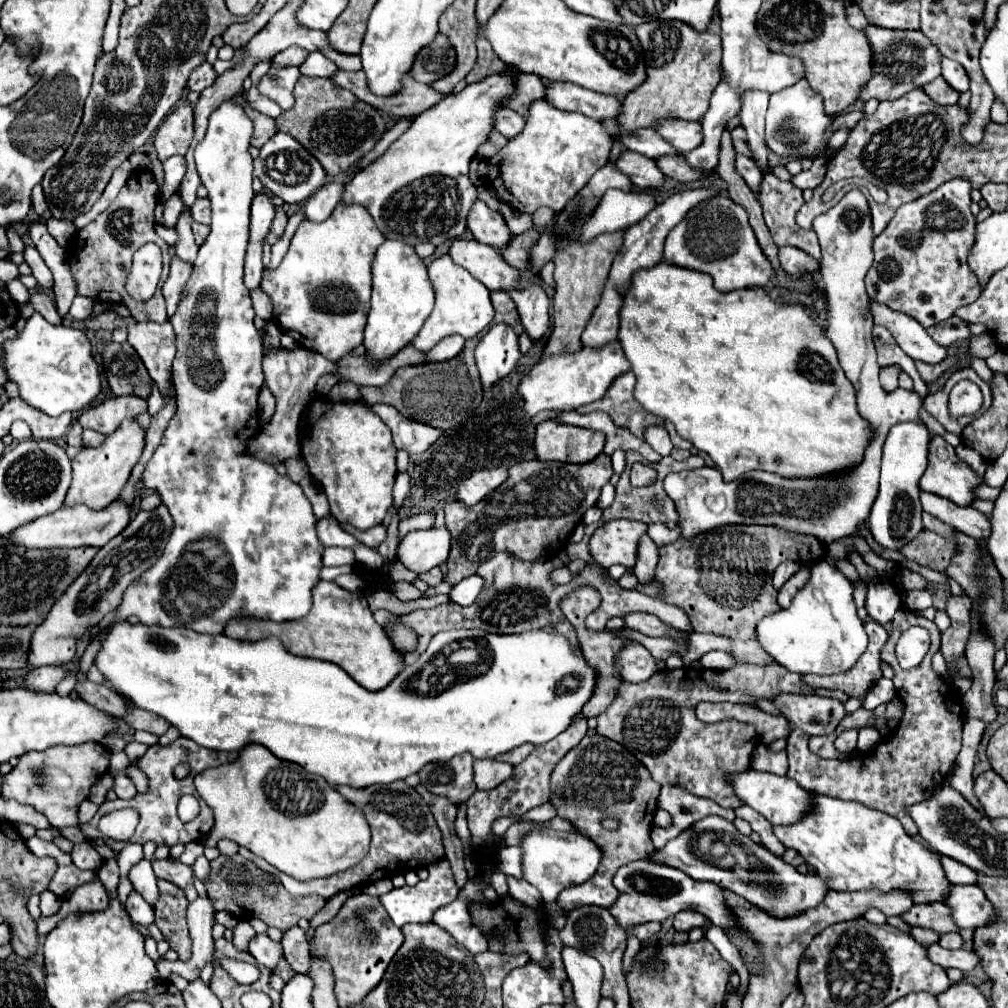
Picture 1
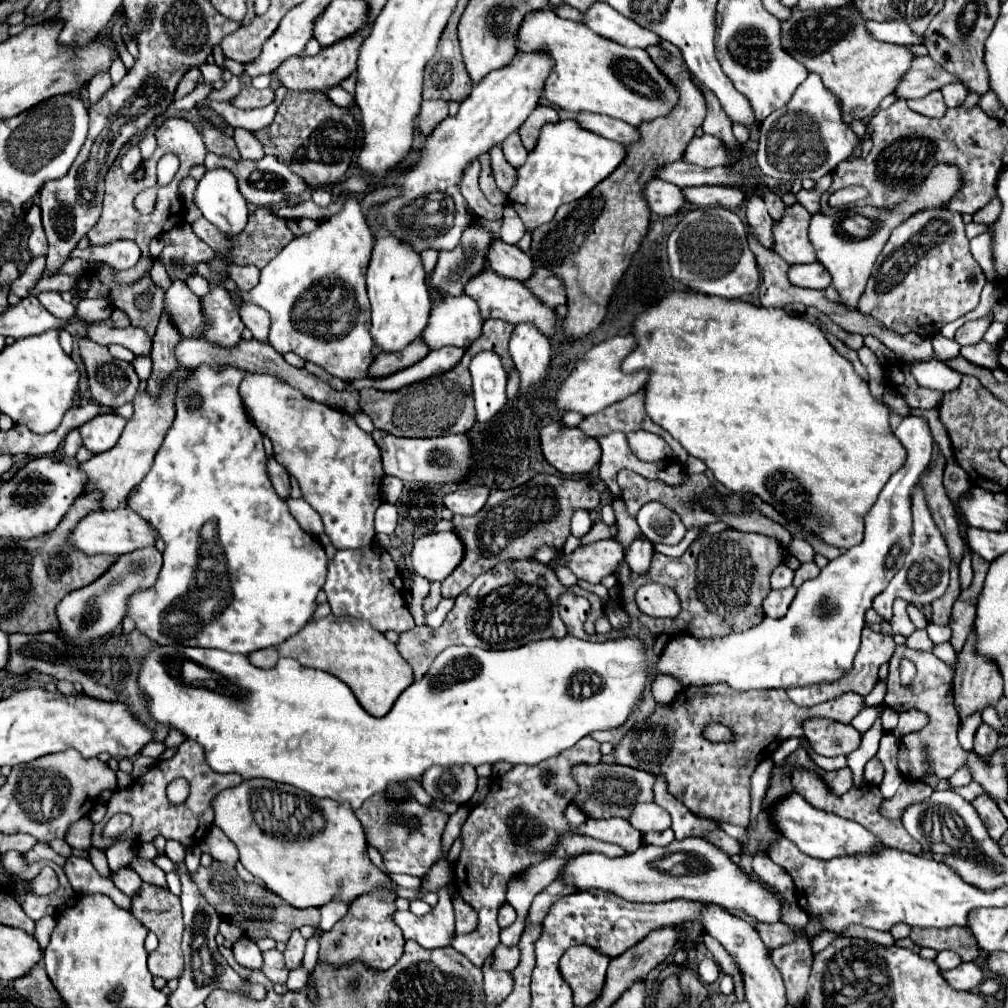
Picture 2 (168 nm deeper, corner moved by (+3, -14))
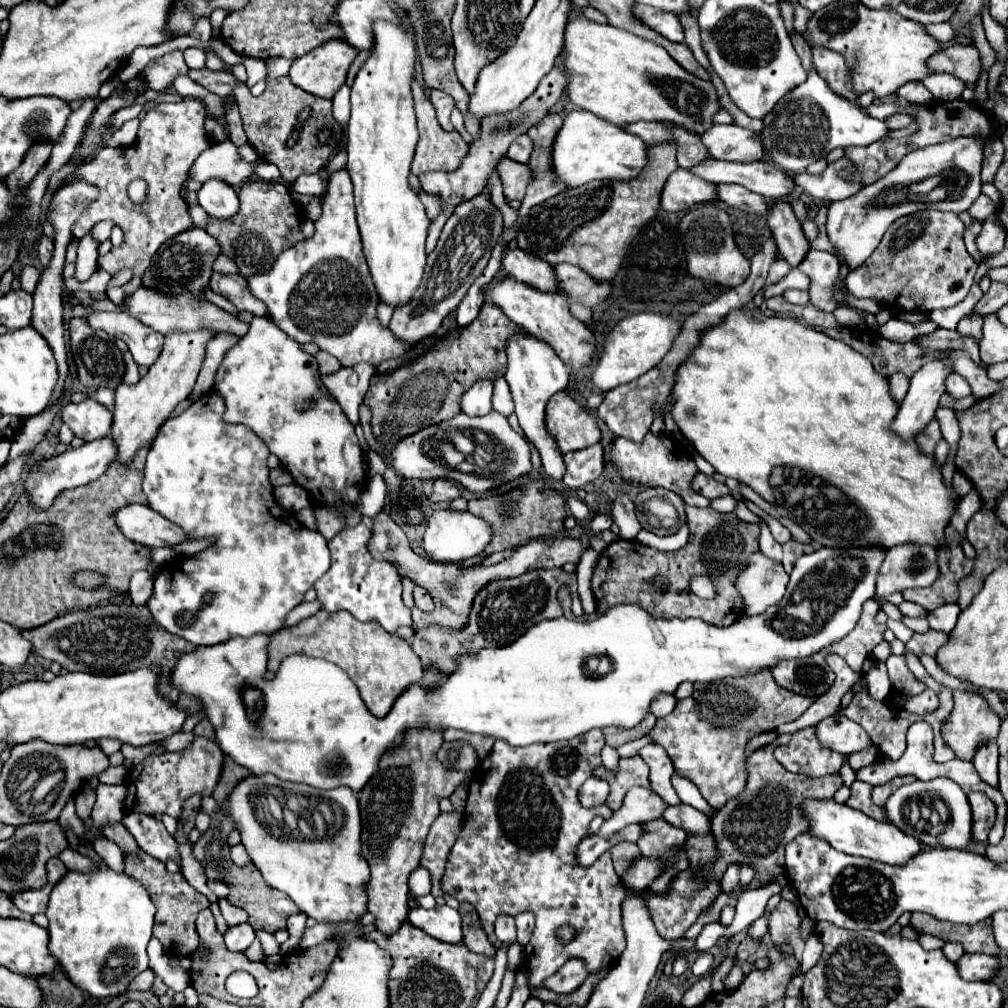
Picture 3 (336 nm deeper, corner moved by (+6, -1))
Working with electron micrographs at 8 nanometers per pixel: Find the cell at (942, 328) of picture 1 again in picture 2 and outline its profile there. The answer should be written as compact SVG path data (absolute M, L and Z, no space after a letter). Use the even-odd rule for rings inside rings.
M988 316L980 318L980 320L972 320L972 322L966 322L964 326L958 328L956 332L956 342L960 346L966 346L966 344L976 344L982 340L984 332L988 330L988 326L992 324L992 320L988 320Z

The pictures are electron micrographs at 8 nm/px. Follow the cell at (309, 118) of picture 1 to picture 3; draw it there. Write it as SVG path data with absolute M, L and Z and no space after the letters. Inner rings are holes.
M289 77L267 81L267 89L259 97L253 97L249 87L243 83L237 85L233 95L237 99L249 143L263 161L279 167L287 185L291 185L303 173L319 171L329 161L331 153L341 145L343 127L333 117L331 99L321 99L303 91L301 87L293 85Z

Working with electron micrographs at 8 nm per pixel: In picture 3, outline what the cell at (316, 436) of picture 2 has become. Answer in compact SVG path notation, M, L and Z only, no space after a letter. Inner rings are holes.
M253 317L249 323L249 331L243 335L241 343L225 353L225 359L217 371L213 391L217 391L225 399L225 421L245 423L247 427L251 427L267 443L269 451L279 457L281 465L293 475L295 483L305 487L305 491L313 499L313 505L337 509L345 517L347 527L355 527L361 523L363 515L359 511L359 499L365 487L363 451L355 435L355 425L347 419L337 399L333 399L333 395L321 383L317 361L313 359L313 355L301 351L299 343L289 339L271 319Z

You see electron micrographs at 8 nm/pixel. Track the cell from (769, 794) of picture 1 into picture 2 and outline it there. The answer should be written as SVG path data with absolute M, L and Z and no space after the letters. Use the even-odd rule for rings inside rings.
M790 794L784 800L780 800L774 810L772 810L772 820L778 826L778 830L782 832L782 836L786 836L788 840L792 840L804 854L812 856L812 858L836 858L836 856L870 856L876 850L884 850L884 842L868 832L864 826L860 826L858 822L840 818L836 814L824 812L824 810L816 810L812 804L808 804L800 794Z

